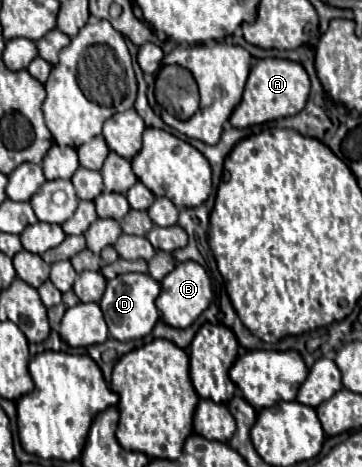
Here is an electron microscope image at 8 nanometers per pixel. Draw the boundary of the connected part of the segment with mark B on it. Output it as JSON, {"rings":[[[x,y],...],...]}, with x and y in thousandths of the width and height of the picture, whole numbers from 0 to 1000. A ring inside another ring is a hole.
{"rings":[[[489,561],[483,578],[467,582],[445,604],[434,660],[456,694],[467,694],[472,702],[506,707],[506,702],[522,702],[550,681],[550,672],[583,651],[583,642],[588,642],[588,621],[583,621],[583,604],[561,570],[544,561]]]}

